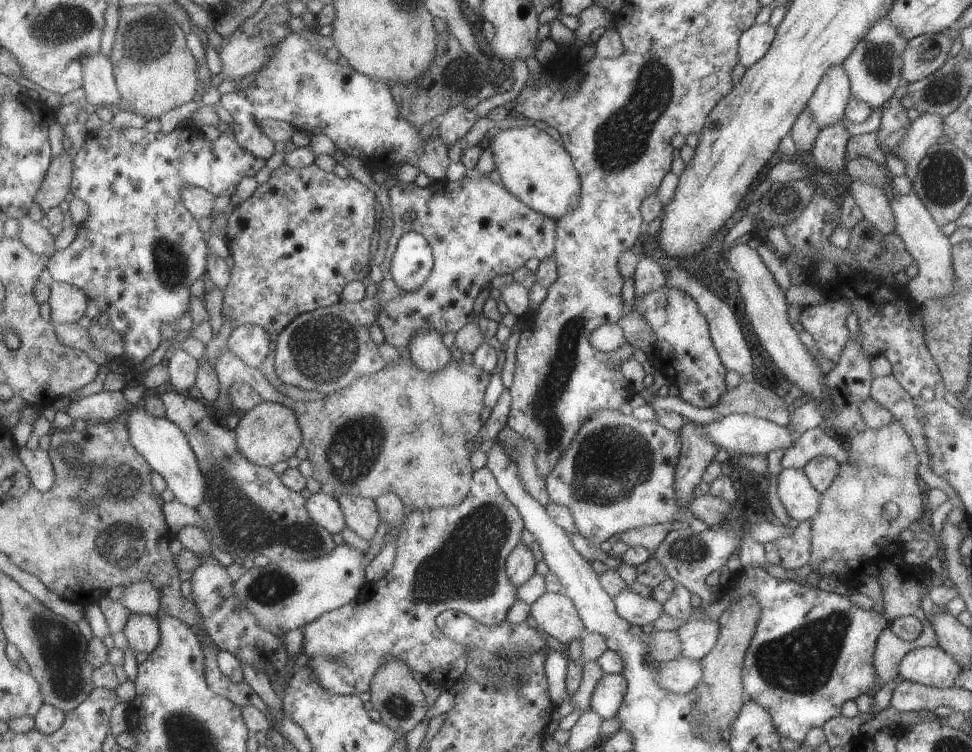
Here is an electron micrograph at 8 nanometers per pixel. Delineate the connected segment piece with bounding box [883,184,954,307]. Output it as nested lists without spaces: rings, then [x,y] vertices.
[[[893,184],[883,189],[896,224],[895,234],[901,238],[906,251],[915,260],[918,272],[908,279],[905,290],[908,292],[915,306],[929,299],[942,299],[954,293],[954,270],[952,267],[952,245],[948,236],[941,231],[940,226],[931,218],[928,208],[919,200],[918,196],[909,191],[903,196],[891,199],[890,192]]]

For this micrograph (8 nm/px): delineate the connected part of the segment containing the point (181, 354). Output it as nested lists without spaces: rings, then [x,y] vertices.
[[[172,348],[172,357],[168,360],[171,375],[171,388],[179,393],[186,393],[191,386],[195,386],[198,377],[199,360],[196,360],[183,348]]]

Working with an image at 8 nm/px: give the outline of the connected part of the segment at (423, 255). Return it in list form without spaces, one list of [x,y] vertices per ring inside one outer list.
[[[409,233],[400,240],[392,258],[392,275],[403,290],[418,291],[431,276],[433,267],[434,250],[424,235]]]

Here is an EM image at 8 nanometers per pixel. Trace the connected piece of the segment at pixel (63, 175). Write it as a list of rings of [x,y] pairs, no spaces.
[[[66,145],[66,151],[61,156],[52,159],[52,166],[36,196],[35,203],[43,211],[45,221],[48,212],[58,207],[67,198],[67,194],[72,192],[74,158],[67,152],[69,152],[69,146]]]

